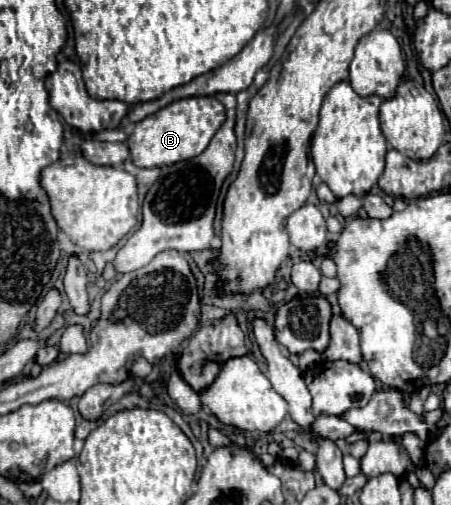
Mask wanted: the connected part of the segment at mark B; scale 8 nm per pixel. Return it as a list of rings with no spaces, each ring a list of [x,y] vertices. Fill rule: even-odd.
[[[194,96],[176,100],[152,116],[140,120],[132,134],[126,138],[130,148],[132,162],[140,168],[154,168],[154,166],[170,166],[182,160],[190,160],[204,152],[214,132],[226,120],[224,106],[214,96]]]

